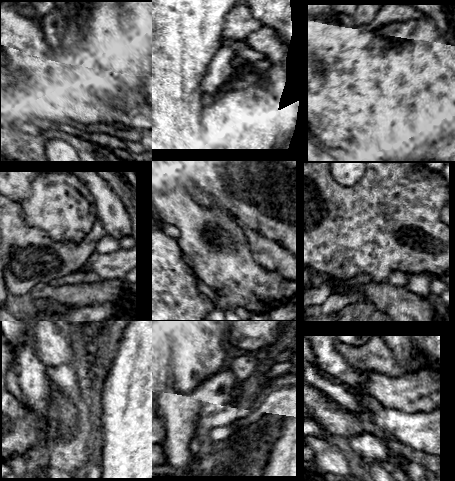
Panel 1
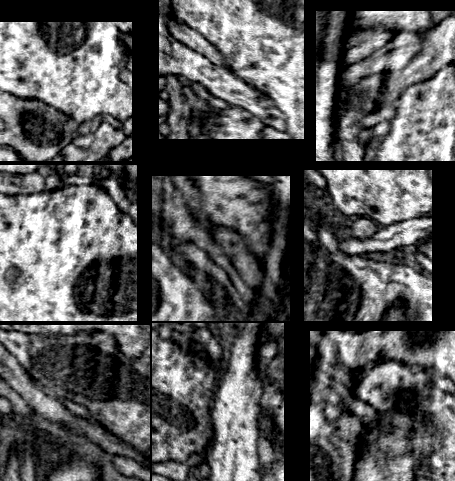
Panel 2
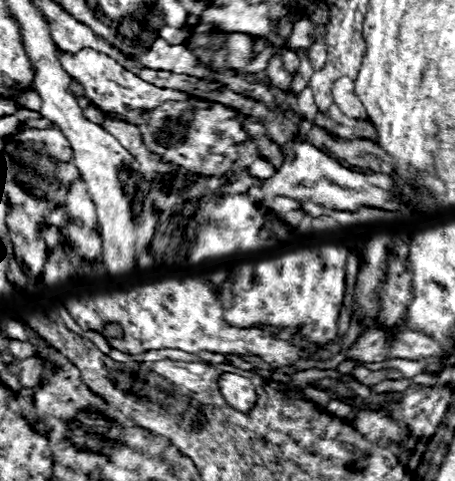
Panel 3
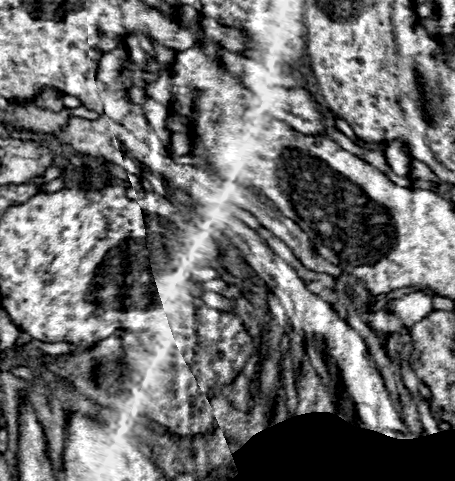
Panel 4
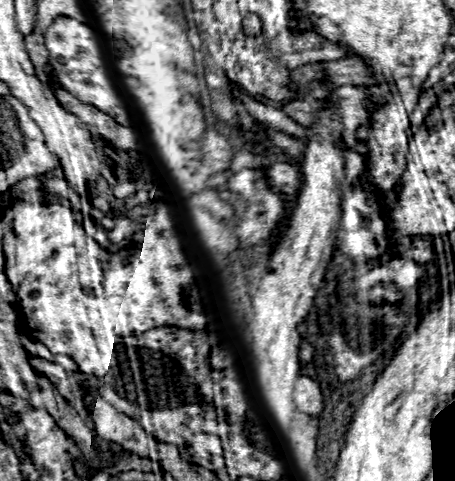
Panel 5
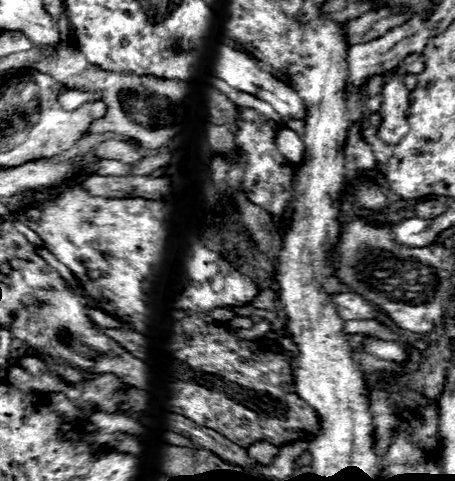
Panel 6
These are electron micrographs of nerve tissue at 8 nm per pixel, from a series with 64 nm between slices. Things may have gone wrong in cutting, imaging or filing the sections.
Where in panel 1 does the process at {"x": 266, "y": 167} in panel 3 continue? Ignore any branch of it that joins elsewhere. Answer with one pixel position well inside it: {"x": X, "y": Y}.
{"x": 110, "y": 243}

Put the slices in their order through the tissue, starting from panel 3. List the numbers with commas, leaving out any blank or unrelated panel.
3, 1, 5, 6, 2, 4

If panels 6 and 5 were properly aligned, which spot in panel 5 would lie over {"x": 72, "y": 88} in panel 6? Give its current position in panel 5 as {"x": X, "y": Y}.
{"x": 50, "y": 117}

